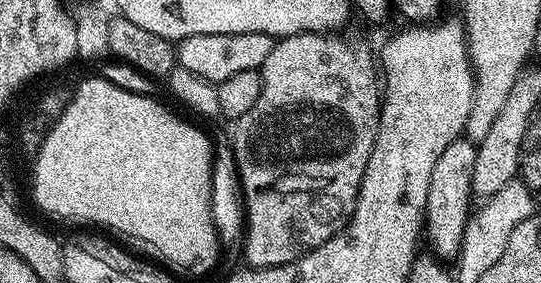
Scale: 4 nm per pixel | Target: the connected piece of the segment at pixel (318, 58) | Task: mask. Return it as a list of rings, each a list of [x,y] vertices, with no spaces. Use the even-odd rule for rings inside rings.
[[[300,31],[297,35],[287,35],[278,38],[273,44],[271,53],[267,53],[267,61],[263,61],[263,65],[259,68],[261,73],[261,92],[259,99],[255,101],[255,105],[251,105],[251,109],[247,109],[247,113],[243,113],[241,119],[236,120],[233,133],[231,132],[231,146],[234,153],[234,159],[237,162],[238,173],[241,176],[241,189],[244,195],[245,204],[245,238],[243,259],[249,267],[278,267],[284,263],[295,261],[300,255],[306,255],[308,251],[315,250],[319,245],[323,245],[333,235],[336,235],[342,227],[349,221],[349,216],[353,213],[353,206],[357,200],[359,193],[359,185],[363,181],[363,173],[367,169],[367,157],[371,157],[371,149],[375,145],[375,137],[377,136],[377,126],[379,125],[379,117],[381,116],[382,96],[379,94],[379,71],[375,66],[375,55],[369,52],[369,47],[365,43],[360,43],[357,39],[352,39],[349,35],[341,35],[345,33],[322,33],[320,31]]]

